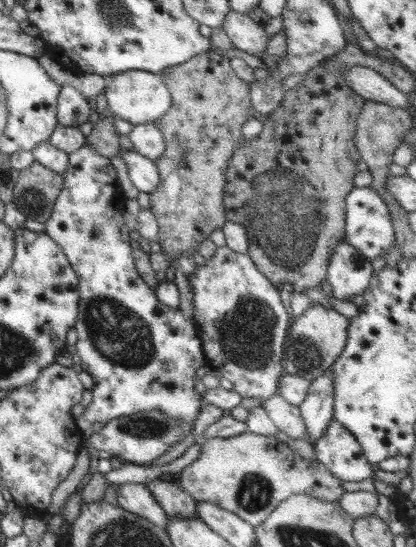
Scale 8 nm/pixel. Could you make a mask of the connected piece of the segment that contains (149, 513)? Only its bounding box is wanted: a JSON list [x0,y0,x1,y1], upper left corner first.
[116,483,169,529]

